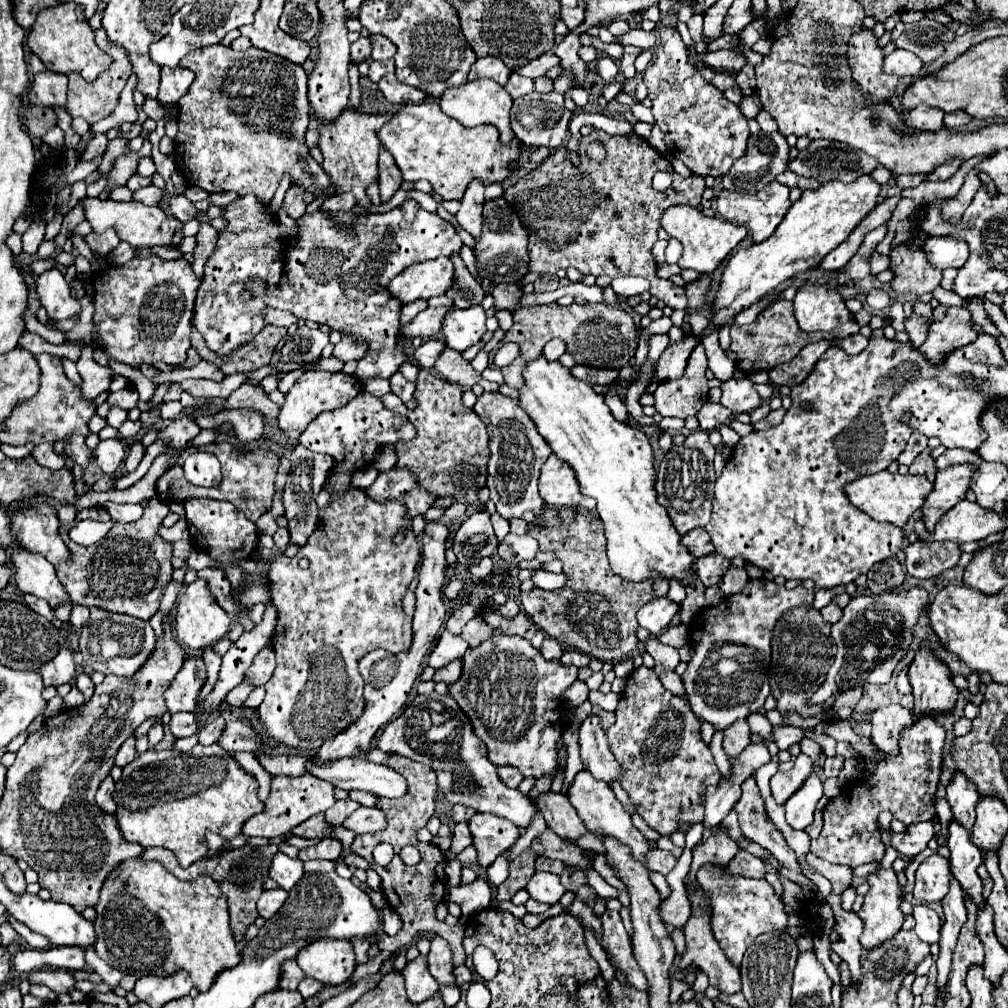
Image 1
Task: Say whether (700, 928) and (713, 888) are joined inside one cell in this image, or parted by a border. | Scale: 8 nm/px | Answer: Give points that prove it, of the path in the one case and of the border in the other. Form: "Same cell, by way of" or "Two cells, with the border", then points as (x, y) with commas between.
Two cells, with the border (697, 887), (702, 888), (705, 900), (709, 903), (711, 913), (710, 927), (712, 928), (714, 939), (720, 944), (726, 959), (732, 965), (740, 968)

